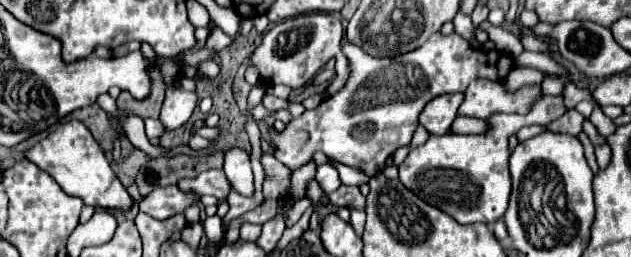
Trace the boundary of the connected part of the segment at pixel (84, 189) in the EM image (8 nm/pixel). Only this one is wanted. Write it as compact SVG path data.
M78 120L60 124L54 132L50 132L46 138L42 138L38 144L26 150L24 156L30 162L34 162L38 168L48 172L60 184L60 188L64 188L70 196L82 198L84 204L106 208L106 210L112 208L126 210L132 206L132 198L128 196L126 188L112 172L104 148L94 140L90 130Z

